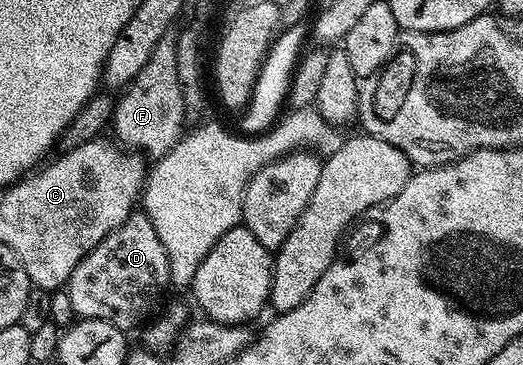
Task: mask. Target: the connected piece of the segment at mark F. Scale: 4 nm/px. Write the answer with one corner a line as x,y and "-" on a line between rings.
173,30
159,38
143,70
135,74
133,81
116,97
113,105
111,132
117,143
149,158
160,158
168,154
183,135
181,123
185,120
187,105
185,87
179,82
176,57
178,39
178,33

